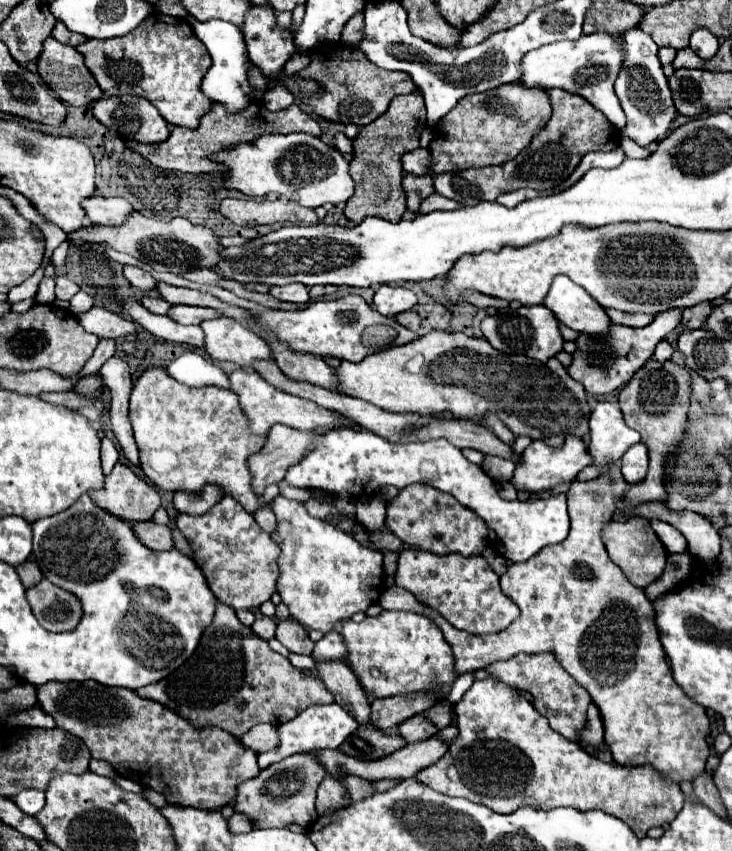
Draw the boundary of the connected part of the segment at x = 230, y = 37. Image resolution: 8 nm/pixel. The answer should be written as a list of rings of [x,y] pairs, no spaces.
[[[190,18],[192,30],[196,32],[196,36],[204,42],[204,46],[208,48],[210,56],[212,56],[212,66],[206,72],[204,80],[202,80],[202,90],[204,94],[212,100],[212,102],[220,102],[230,114],[238,114],[244,108],[248,108],[248,104],[254,100],[262,100],[264,94],[258,92],[256,88],[252,88],[250,80],[248,80],[248,68],[250,68],[250,60],[248,60],[248,50],[246,50],[246,42],[244,36],[240,34],[240,28],[234,26],[232,22],[224,22],[224,20],[206,20],[206,22],[198,22],[196,18]]]

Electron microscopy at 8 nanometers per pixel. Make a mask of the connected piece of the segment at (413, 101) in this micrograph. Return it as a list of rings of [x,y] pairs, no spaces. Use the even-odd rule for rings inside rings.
[[[412,92],[408,96],[396,96],[390,104],[390,108],[380,116],[376,118],[372,124],[364,126],[358,134],[358,138],[354,140],[354,158],[350,162],[350,174],[354,178],[354,184],[356,184],[356,190],[354,190],[354,196],[346,202],[346,218],[352,220],[354,224],[360,224],[366,216],[378,216],[378,218],[384,218],[388,222],[400,222],[402,220],[402,214],[406,210],[406,194],[402,190],[402,176],[404,176],[404,170],[402,170],[402,162],[400,158],[406,154],[406,152],[412,152],[420,146],[420,134],[422,130],[426,128],[426,108],[424,108],[424,98],[420,92]]]

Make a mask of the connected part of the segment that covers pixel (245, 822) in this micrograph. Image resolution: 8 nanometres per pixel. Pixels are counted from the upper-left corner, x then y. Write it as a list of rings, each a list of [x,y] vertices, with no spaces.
[[[234,812],[232,818],[228,820],[228,826],[230,826],[230,832],[234,832],[234,834],[242,834],[242,832],[250,832],[250,830],[254,828],[254,822],[252,822],[246,814]]]

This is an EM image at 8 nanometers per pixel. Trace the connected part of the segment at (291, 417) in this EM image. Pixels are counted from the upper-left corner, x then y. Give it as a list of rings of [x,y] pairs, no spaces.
[[[236,370],[230,374],[230,382],[232,382],[232,392],[238,394],[242,410],[246,412],[246,416],[252,422],[252,430],[260,436],[266,436],[268,430],[274,424],[284,424],[290,426],[294,430],[330,430],[330,428],[356,428],[358,424],[334,410],[326,410],[310,400],[286,394],[278,388],[274,388],[272,384],[268,384],[264,378],[260,378],[260,374],[256,374],[254,370]]]

